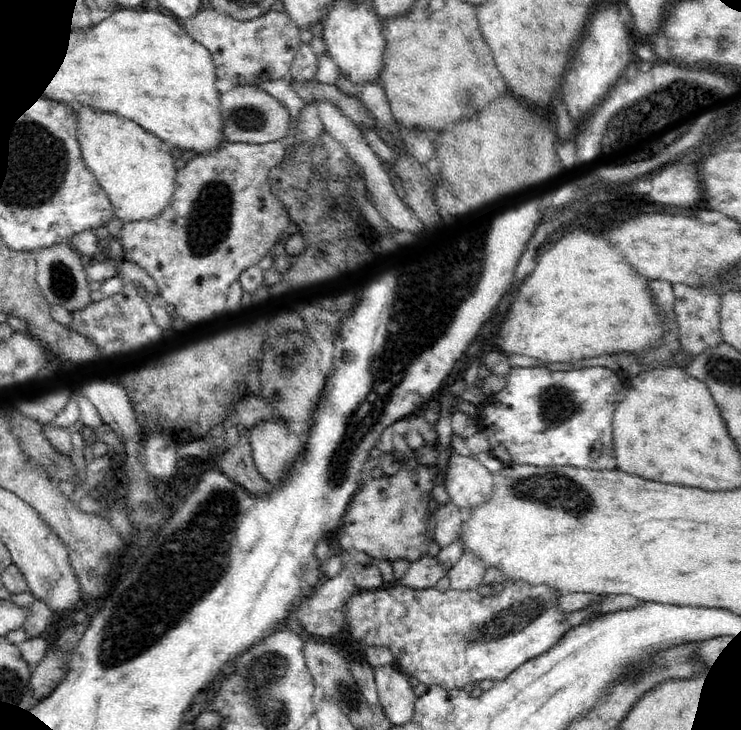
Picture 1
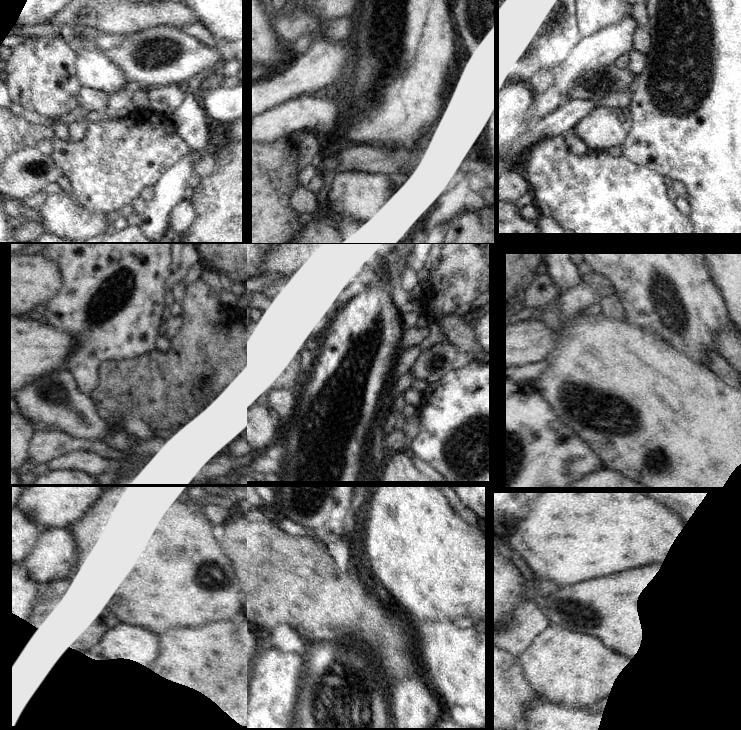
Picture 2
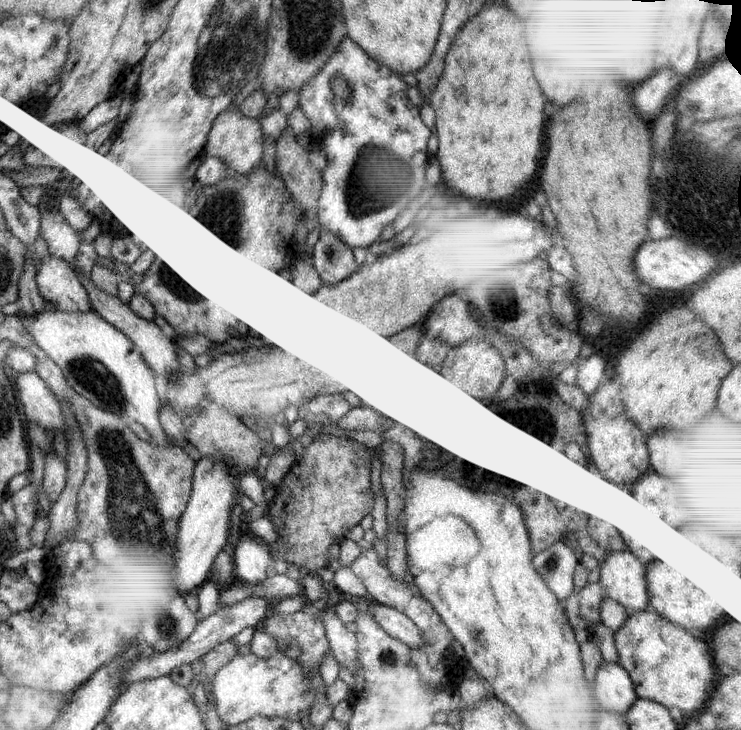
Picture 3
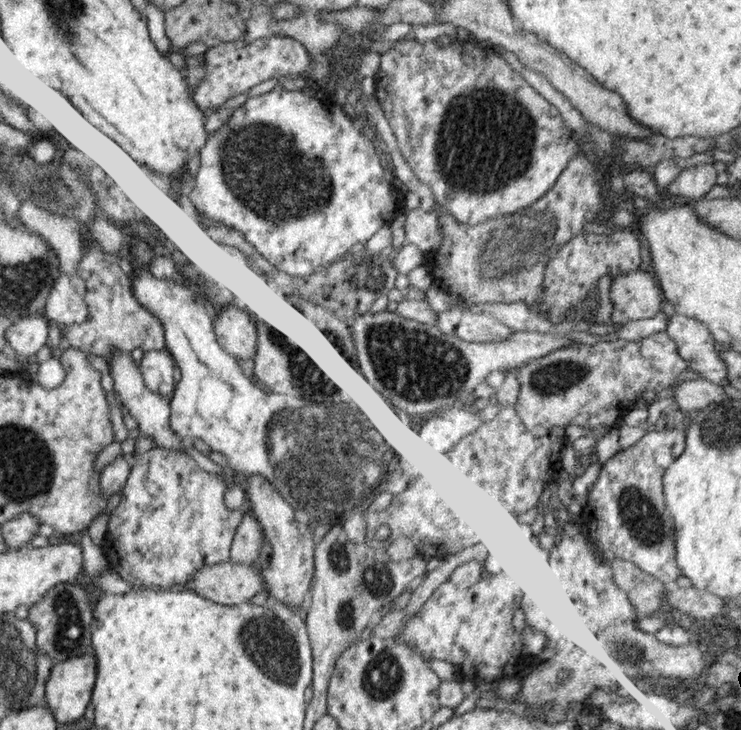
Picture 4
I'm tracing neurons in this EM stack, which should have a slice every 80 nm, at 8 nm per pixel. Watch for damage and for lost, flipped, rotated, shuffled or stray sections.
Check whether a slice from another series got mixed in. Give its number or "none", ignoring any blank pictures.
4

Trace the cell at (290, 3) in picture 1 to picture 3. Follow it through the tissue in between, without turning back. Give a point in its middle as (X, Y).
(623, 578)

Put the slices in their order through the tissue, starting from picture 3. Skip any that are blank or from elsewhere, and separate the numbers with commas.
3, 2, 1

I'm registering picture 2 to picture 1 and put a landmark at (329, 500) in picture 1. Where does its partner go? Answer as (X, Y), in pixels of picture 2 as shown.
(431, 226)

